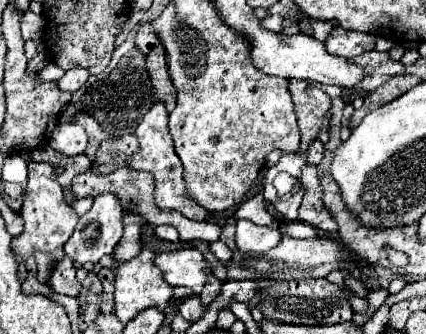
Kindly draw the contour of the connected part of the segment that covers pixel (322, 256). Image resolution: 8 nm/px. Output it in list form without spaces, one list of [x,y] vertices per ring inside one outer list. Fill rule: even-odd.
[[[235,225],[222,227],[220,240],[231,249],[233,257],[227,263],[227,279],[229,281],[243,281],[243,279],[313,279],[313,277],[327,277],[333,269],[347,269],[353,257],[347,257],[339,243],[323,237],[323,239],[293,239],[283,235],[283,241],[269,249],[267,253],[239,253],[235,245]]]

